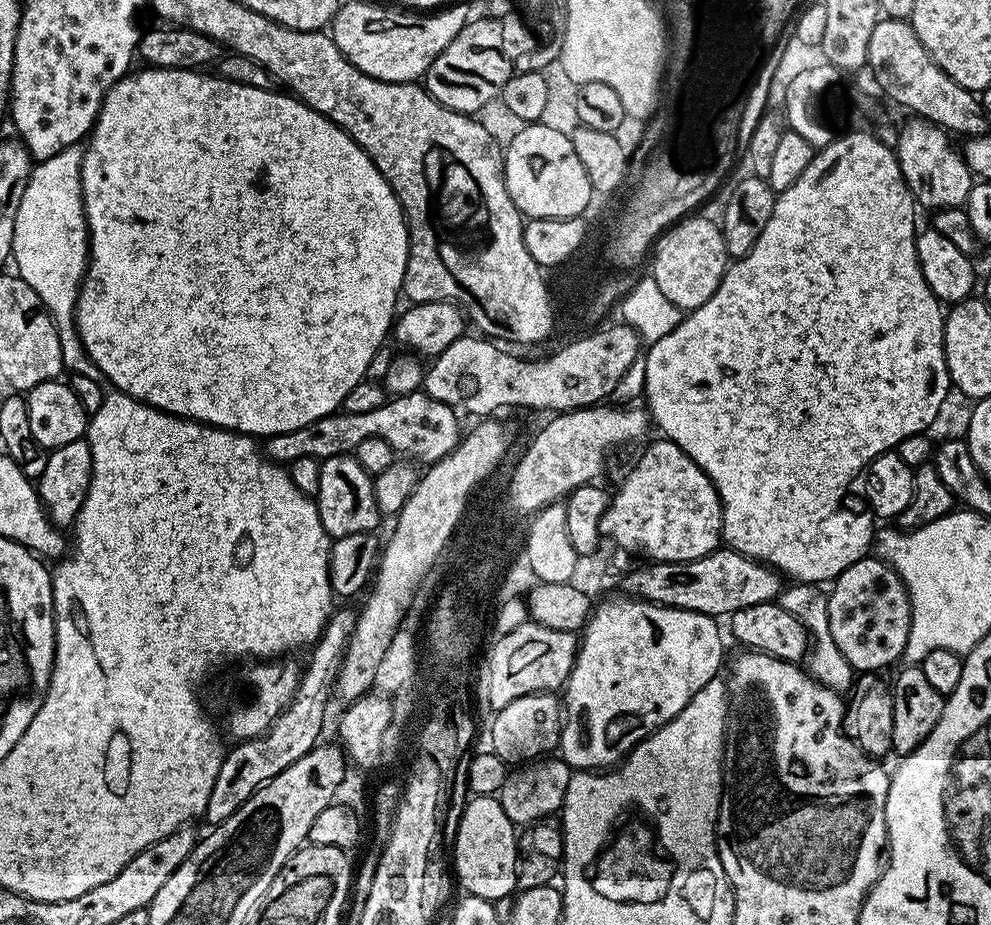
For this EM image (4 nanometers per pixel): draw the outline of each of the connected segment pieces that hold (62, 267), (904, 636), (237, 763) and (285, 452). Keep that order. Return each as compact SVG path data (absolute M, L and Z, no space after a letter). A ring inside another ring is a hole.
M59 152L54 158L39 161L33 167L32 177L28 179L26 190L22 190L22 202L18 205L18 218L14 218L14 246L12 247L11 263L16 264L15 271L23 278L30 290L38 294L44 303L44 311L52 315L56 324L58 338L62 342L62 362L69 373L78 376L99 377L98 366L84 352L84 344L76 332L76 299L80 293L80 285L88 270L90 253L88 250L88 223L84 213L84 199L82 198L82 182L78 179L78 168L72 164L71 155ZM72 284L68 288L68 296L60 287Z
M867 556L837 576L831 588L826 598L831 638L853 671L880 670L899 661L909 638L913 609L900 576L879 557Z
M337 607L328 619L328 624L324 628L323 634L316 639L315 644L311 645L310 652L312 657L308 660L308 669L305 667L300 673L300 683L288 707L282 715L268 727L267 732L260 736L255 736L252 740L242 740L235 745L236 749L225 751L224 761L218 770L218 778L214 778L214 786L210 790L210 798L206 802L206 810L203 819L209 820L209 825L215 826L226 822L230 814L234 814L245 802L252 797L263 784L270 783L286 766L294 766L298 758L302 758L311 748L317 747L320 731L324 728L324 711L327 710L328 695L333 695L336 679L340 676L340 667L344 661L344 652L348 648L350 638L356 629L357 609Z
M421 390L385 399L378 410L369 410L366 414L337 410L330 416L318 418L318 422L310 422L310 426L267 437L266 456L281 466L287 466L298 458L314 458L322 462L326 458L355 453L356 447L366 442L366 438L382 438L382 442L392 447L393 453L400 455L401 452L404 455L401 457L421 460L424 466L431 466L446 458L446 454L453 452L460 443L462 427L459 418L457 409L451 404L438 402Z

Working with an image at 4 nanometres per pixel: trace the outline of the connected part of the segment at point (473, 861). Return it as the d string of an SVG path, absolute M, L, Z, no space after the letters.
M472 796L465 806L460 821L456 824L456 870L454 876L464 887L463 891L470 896L493 902L507 901L517 891L516 857L518 855L518 828L510 818L506 818L506 810L502 810L496 796Z

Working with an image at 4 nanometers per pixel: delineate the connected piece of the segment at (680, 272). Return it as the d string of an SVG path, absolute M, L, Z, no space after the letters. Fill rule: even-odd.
M700 214L689 215L659 233L656 249L652 252L650 276L666 298L681 310L697 308L710 299L714 290L718 290L730 263L723 227L717 221L715 224L696 215Z

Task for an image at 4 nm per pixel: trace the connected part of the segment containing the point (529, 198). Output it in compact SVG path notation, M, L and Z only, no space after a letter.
M528 122L524 128L503 149L504 181L506 190L521 216L533 220L569 220L575 216L583 217L590 196L593 192L590 178L586 178L586 170L574 154L572 137L567 131L559 132L545 122Z

